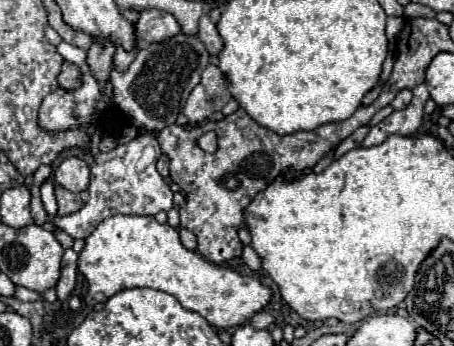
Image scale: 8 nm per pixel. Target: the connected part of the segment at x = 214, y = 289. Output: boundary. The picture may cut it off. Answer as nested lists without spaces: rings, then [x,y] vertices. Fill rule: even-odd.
[[[110,216],[102,220],[96,230],[84,240],[84,250],[78,254],[78,270],[88,280],[88,294],[84,304],[94,306],[106,302],[120,290],[126,288],[154,288],[172,294],[186,310],[192,310],[208,320],[208,324],[224,330],[248,322],[256,312],[260,312],[270,302],[270,290],[252,276],[242,276],[230,268],[218,266],[202,258],[198,252],[190,252],[182,246],[178,230],[170,224],[158,224],[154,216]]]

